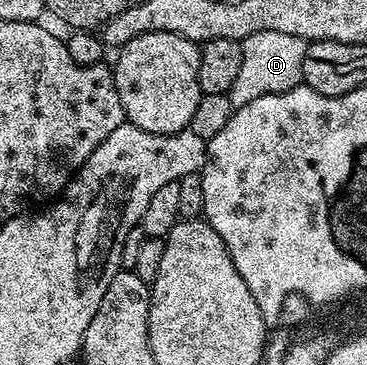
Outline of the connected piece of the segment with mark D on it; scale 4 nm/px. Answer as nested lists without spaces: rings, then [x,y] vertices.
[[[262,30],[243,40],[242,67],[238,69],[238,78],[234,78],[234,86],[230,86],[226,93],[233,109],[254,102],[254,98],[285,92],[301,83],[305,47],[306,41],[302,38],[294,38],[294,34],[278,34],[278,30]]]

